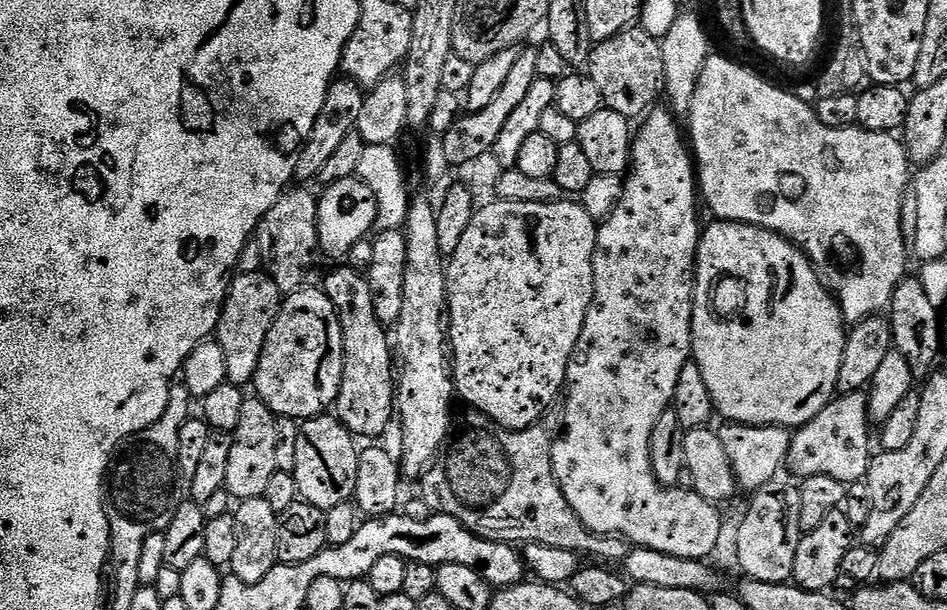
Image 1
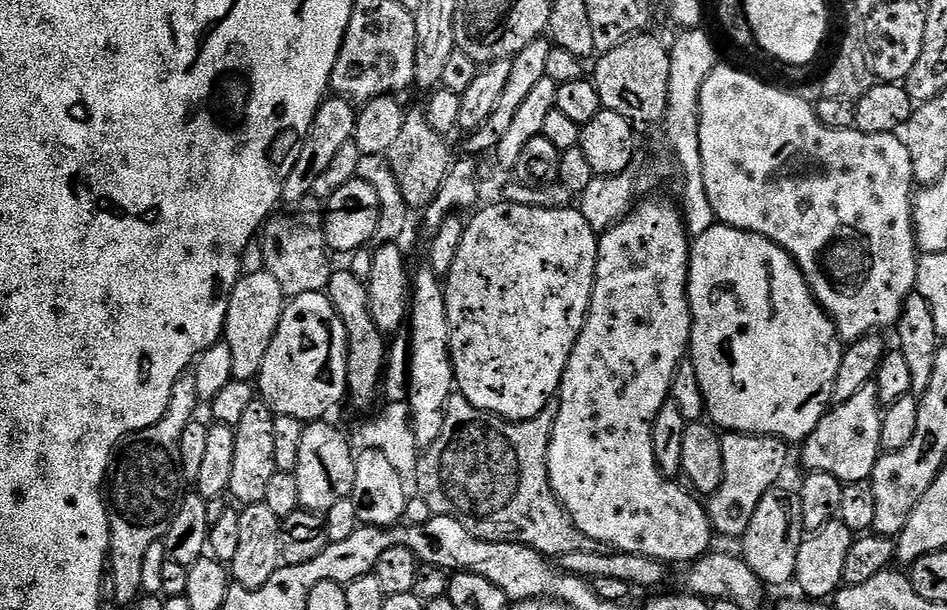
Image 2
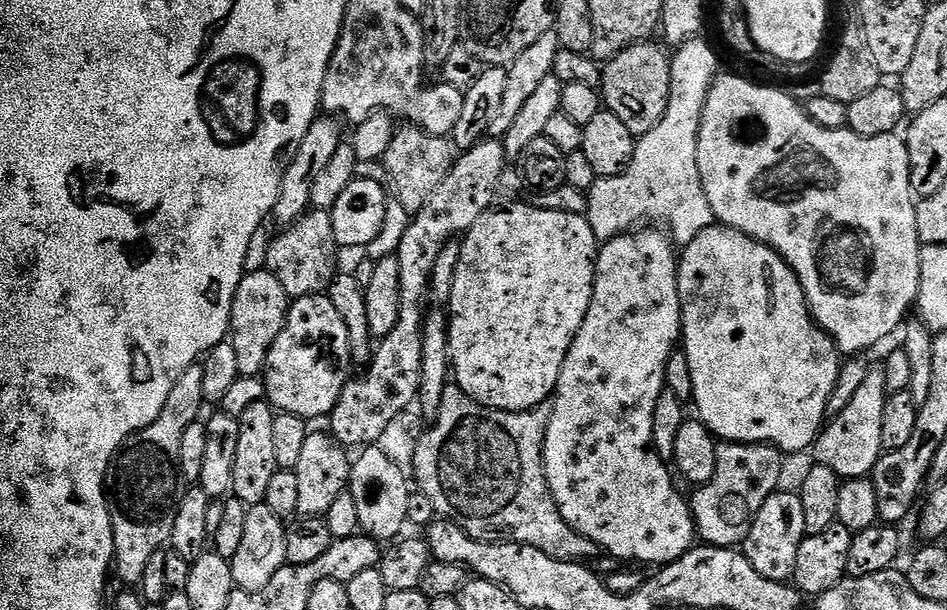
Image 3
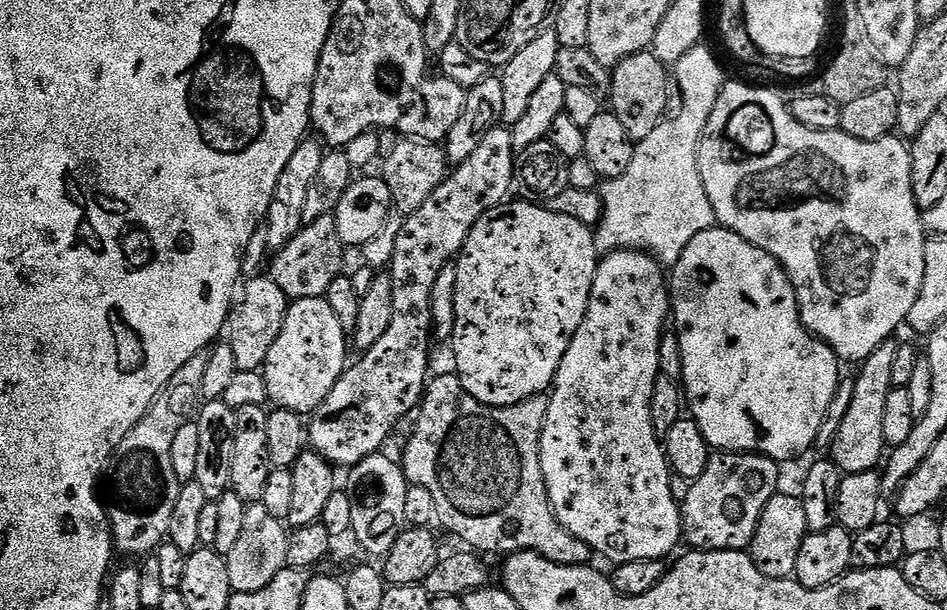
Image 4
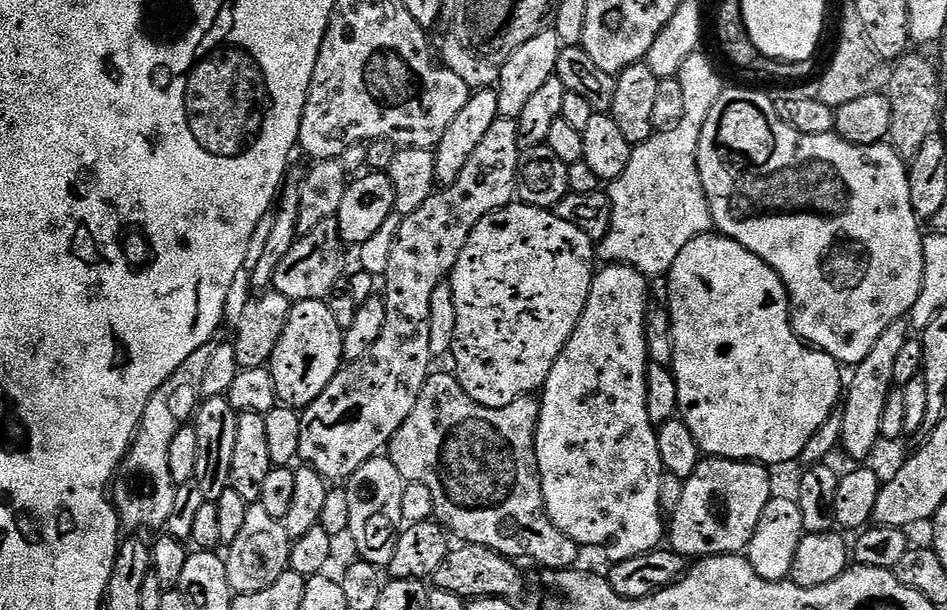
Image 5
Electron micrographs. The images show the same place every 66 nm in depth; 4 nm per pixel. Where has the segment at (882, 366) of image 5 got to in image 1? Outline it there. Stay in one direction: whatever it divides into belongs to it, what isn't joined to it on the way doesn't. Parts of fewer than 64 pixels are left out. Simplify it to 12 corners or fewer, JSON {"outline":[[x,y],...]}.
{"outline":[[864,392],[792,432],[787,471],[858,484],[874,455]]}

